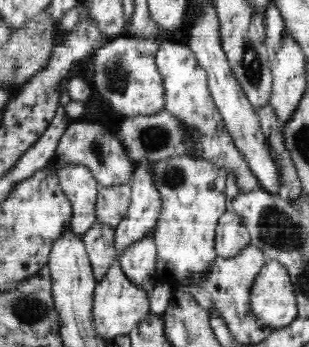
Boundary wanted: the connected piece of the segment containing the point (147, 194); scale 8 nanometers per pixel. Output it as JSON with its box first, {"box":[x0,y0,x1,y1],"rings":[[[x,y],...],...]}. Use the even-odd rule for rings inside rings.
{"box":[114,162,162,263],"rings":[[[149,162],[137,164],[131,185],[130,205],[114,232],[114,261],[118,263],[129,246],[152,234],[162,207]]]}

